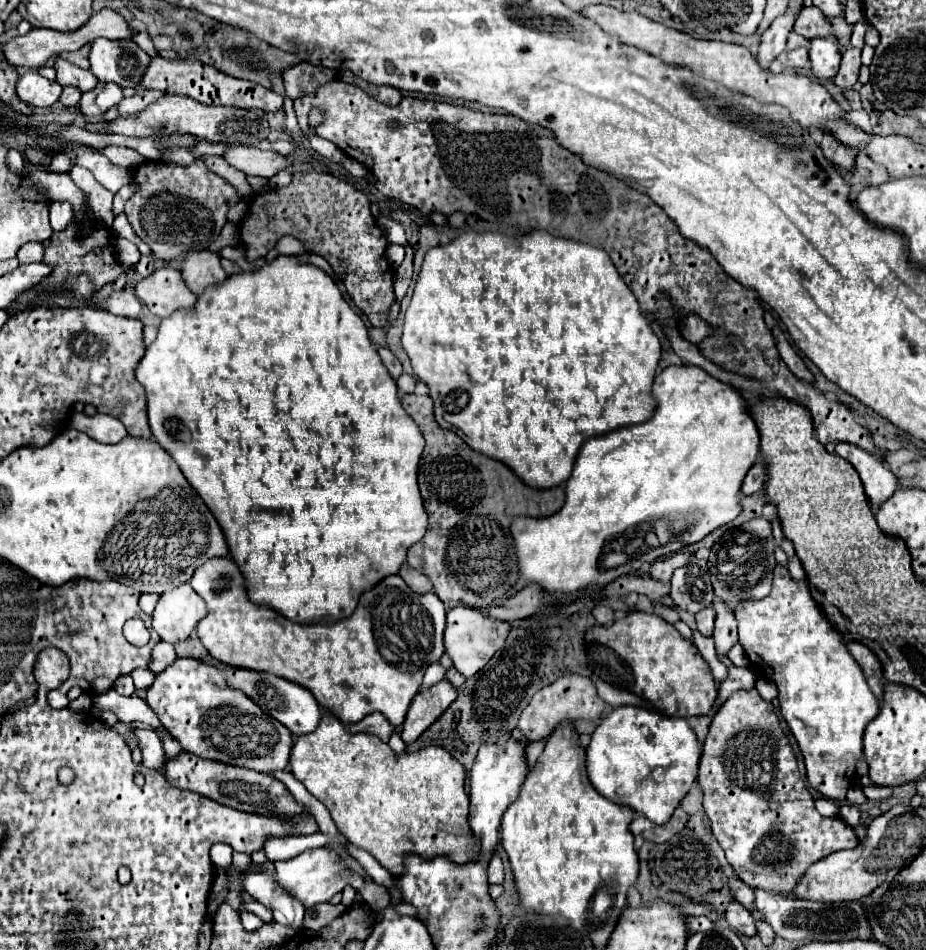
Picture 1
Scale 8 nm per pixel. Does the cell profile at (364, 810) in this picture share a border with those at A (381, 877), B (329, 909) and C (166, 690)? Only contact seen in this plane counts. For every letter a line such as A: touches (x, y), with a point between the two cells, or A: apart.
A: touches (371, 854)
B: apart
C: touches (290, 750)

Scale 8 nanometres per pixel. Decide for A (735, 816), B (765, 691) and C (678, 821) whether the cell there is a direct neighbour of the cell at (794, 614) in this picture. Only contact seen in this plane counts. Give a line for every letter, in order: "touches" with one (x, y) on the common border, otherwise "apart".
A: touches (810, 789)
B: touches (771, 681)
C: apart

